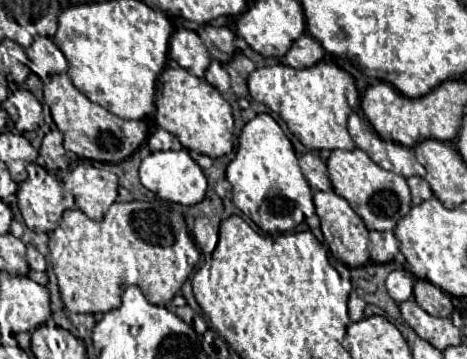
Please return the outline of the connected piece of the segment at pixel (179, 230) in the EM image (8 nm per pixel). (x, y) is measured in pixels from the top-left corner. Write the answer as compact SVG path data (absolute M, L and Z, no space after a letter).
M114 202L108 210L108 214L102 220L92 220L78 208L66 210L62 214L60 226L50 234L50 256L52 256L52 268L58 278L60 296L64 306L70 312L78 314L96 314L96 312L108 312L120 306L120 294L126 286L140 286L142 294L148 298L148 302L164 306L168 304L176 292L182 288L184 280L190 276L194 264L200 258L200 252L188 230L186 222L180 214L170 212L162 202Z

